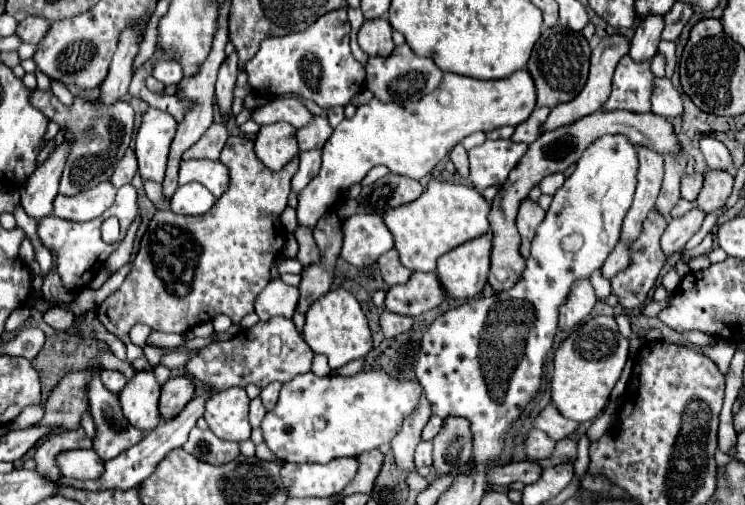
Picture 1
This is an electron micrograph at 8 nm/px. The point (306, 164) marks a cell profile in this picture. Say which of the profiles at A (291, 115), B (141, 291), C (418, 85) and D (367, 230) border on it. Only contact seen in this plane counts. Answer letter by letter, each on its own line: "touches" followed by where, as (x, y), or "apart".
A: apart
B: touches (295, 173)
C: apart
D: apart

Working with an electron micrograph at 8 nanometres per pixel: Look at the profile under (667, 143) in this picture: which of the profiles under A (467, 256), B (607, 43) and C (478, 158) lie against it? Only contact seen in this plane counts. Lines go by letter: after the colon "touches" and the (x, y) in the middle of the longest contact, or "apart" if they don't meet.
A: touches (490, 255)
B: touches (573, 122)
C: touches (514, 167)

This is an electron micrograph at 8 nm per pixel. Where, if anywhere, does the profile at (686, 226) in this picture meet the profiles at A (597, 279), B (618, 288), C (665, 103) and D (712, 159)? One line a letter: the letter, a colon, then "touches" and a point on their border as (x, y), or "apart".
A: apart
B: touches (660, 239)
C: apart
D: apart

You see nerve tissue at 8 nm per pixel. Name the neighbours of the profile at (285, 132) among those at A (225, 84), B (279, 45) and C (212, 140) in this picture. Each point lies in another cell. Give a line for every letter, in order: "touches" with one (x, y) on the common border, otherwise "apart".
A: apart
B: apart
C: apart

